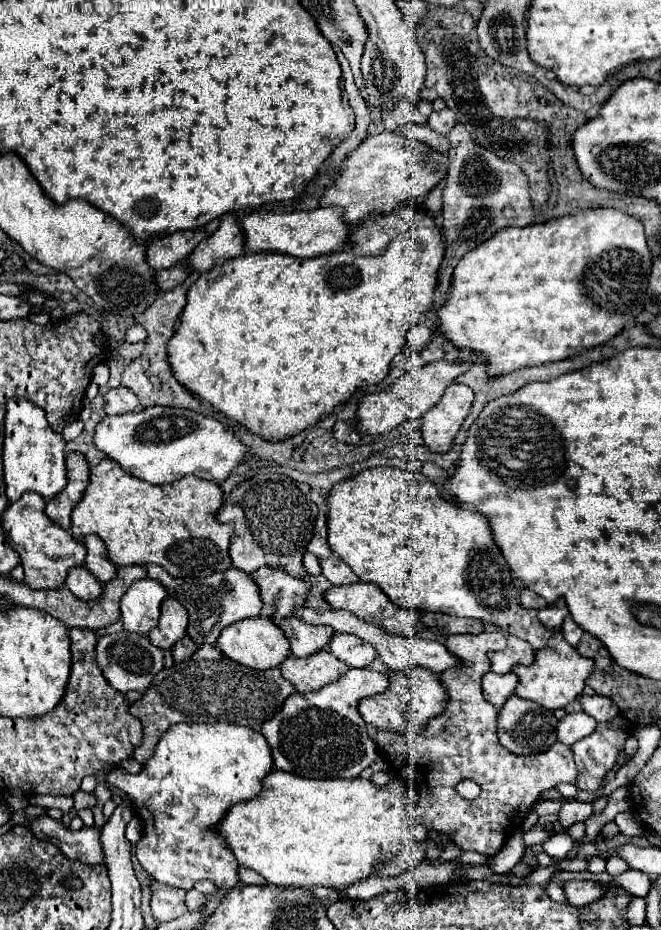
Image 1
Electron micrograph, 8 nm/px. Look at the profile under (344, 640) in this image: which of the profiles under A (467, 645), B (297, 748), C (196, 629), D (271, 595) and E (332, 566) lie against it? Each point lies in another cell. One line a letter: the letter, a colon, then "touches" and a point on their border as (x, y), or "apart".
A: apart
B: touches (359, 667)
C: apart
D: apart
E: apart

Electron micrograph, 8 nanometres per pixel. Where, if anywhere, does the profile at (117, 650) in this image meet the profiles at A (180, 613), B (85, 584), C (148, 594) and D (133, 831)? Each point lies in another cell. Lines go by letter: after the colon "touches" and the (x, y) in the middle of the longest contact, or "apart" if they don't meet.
A: touches (153, 643)
B: apart
C: touches (134, 632)
D: apart

